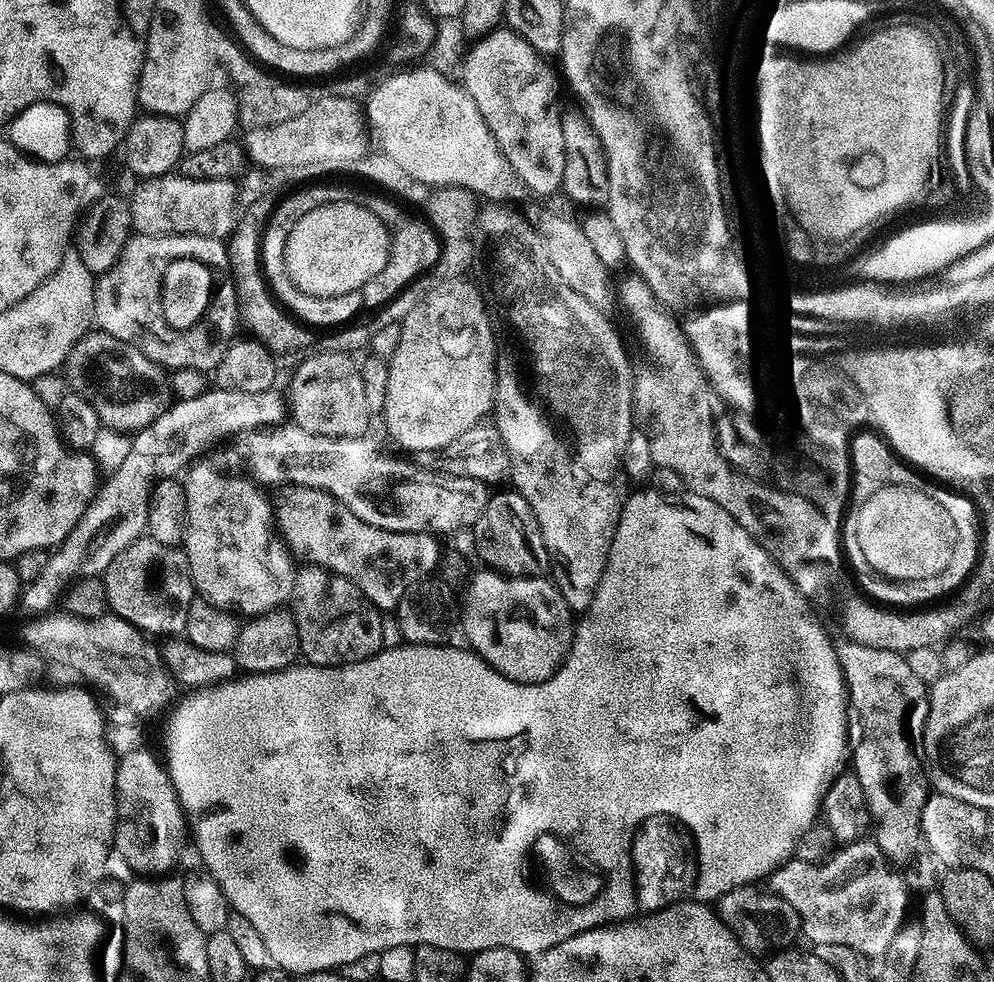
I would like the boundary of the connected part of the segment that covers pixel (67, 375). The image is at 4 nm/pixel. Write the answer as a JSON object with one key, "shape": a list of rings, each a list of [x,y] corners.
{"shape":[[[89,330],[68,352],[62,365],[62,376],[67,387],[83,398],[97,412],[101,425],[113,428],[115,432],[135,434],[154,422],[173,403],[172,388],[168,385],[169,373],[154,363],[146,354],[142,354],[132,344],[122,342],[110,334],[99,330]]]}

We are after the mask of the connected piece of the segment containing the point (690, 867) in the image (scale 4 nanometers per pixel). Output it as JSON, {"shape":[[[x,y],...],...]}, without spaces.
{"shape":[[[648,816],[632,840],[631,858],[637,907],[646,914],[685,901],[694,891],[699,867],[691,835],[667,816]]]}

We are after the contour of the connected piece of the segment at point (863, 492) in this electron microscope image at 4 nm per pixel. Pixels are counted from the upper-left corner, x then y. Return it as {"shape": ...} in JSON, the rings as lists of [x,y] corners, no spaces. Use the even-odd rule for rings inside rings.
{"shape":[[[860,430],[851,437],[846,449],[846,455],[850,465],[850,504],[853,509],[860,508],[870,494],[878,494],[878,490],[890,486],[902,486],[903,488],[917,488],[922,494],[934,498],[946,510],[948,520],[952,523],[953,533],[964,542],[977,541],[978,538],[978,515],[973,497],[963,496],[960,492],[951,492],[951,487],[940,482],[933,482],[925,478],[911,464],[900,459],[892,450],[891,444],[883,436],[875,431],[864,432]],[[857,434],[857,436],[856,436]],[[932,483],[932,484],[931,484]]]}

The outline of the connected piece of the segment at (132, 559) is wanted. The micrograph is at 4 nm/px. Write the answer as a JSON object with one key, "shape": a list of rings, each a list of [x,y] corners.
{"shape":[[[147,534],[140,536],[102,574],[108,608],[111,615],[120,616],[141,632],[151,633],[151,628],[165,628],[168,634],[180,634],[187,629],[188,611],[197,595],[196,585],[192,583],[192,571],[183,547],[163,544]]]}

